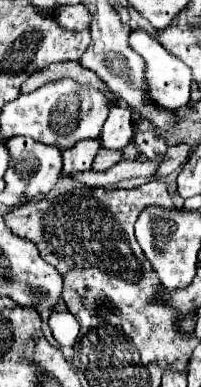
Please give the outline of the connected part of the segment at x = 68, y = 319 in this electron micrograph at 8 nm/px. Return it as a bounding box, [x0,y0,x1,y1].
[48,309,80,347]

